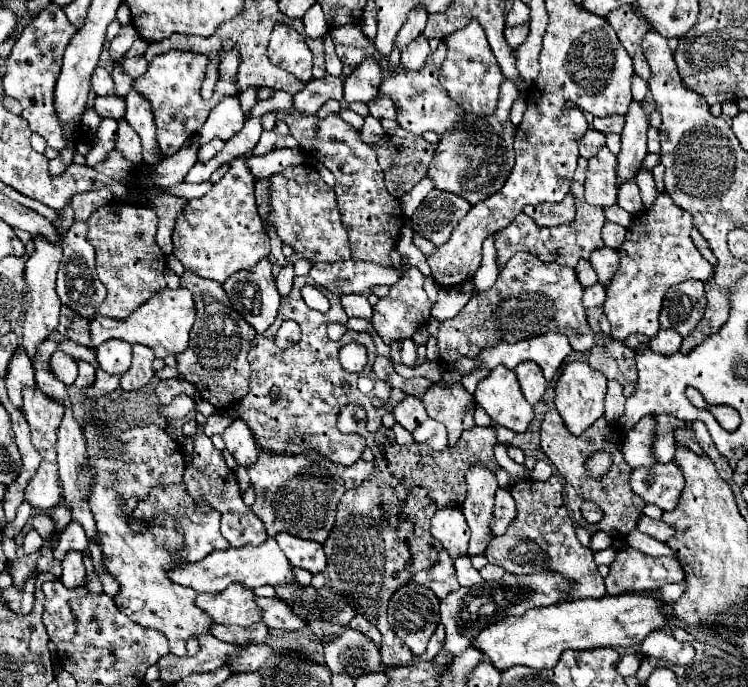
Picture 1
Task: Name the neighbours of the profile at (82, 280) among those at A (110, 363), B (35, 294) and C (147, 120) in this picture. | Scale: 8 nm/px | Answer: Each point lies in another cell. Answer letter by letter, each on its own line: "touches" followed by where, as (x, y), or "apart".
A: apart
B: touches (56, 276)
C: apart

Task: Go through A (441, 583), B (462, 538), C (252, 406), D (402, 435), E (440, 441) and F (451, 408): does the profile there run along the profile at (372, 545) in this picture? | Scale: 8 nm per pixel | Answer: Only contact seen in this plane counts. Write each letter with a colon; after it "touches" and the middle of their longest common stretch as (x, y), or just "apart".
A: touches (428, 566)
B: touches (432, 516)
C: touches (374, 430)
D: touches (397, 441)
E: touches (431, 447)
F: touches (461, 435)

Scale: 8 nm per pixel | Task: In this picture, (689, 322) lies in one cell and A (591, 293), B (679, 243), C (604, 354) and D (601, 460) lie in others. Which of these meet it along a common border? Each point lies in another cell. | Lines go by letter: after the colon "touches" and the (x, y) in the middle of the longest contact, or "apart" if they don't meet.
A: apart
B: touches (667, 291)
C: apart
D: apart

